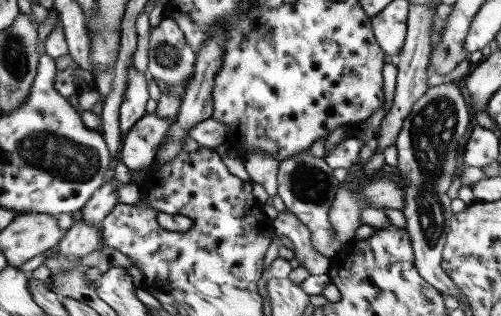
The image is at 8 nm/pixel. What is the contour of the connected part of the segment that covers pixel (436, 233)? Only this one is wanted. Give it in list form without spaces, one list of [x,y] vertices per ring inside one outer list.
[[[461,83],[439,84],[426,88],[426,91],[414,102],[408,115],[402,120],[400,131],[396,136],[394,147],[397,151],[396,177],[402,182],[400,188],[403,190],[403,208],[401,209],[404,216],[405,232],[408,234],[411,250],[413,251],[413,262],[418,275],[437,291],[442,294],[456,295],[460,294],[462,299],[467,299],[461,293],[453,281],[445,274],[445,270],[440,267],[441,251],[445,244],[445,237],[448,233],[449,221],[452,217],[450,211],[450,198],[446,196],[448,186],[457,176],[458,161],[458,145],[466,133],[468,122],[472,119],[468,118],[468,109],[466,109],[466,96]]]

